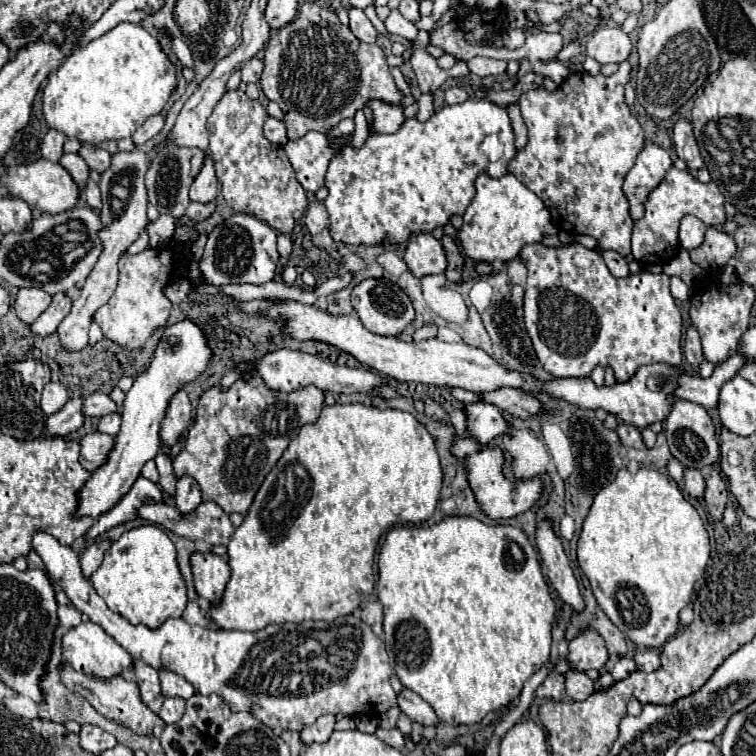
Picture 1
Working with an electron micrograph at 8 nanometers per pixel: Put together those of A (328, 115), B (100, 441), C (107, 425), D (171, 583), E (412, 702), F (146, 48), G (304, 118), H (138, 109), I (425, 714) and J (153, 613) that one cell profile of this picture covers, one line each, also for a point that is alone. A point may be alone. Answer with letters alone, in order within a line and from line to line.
A G
B
C
D J
E I
F H

